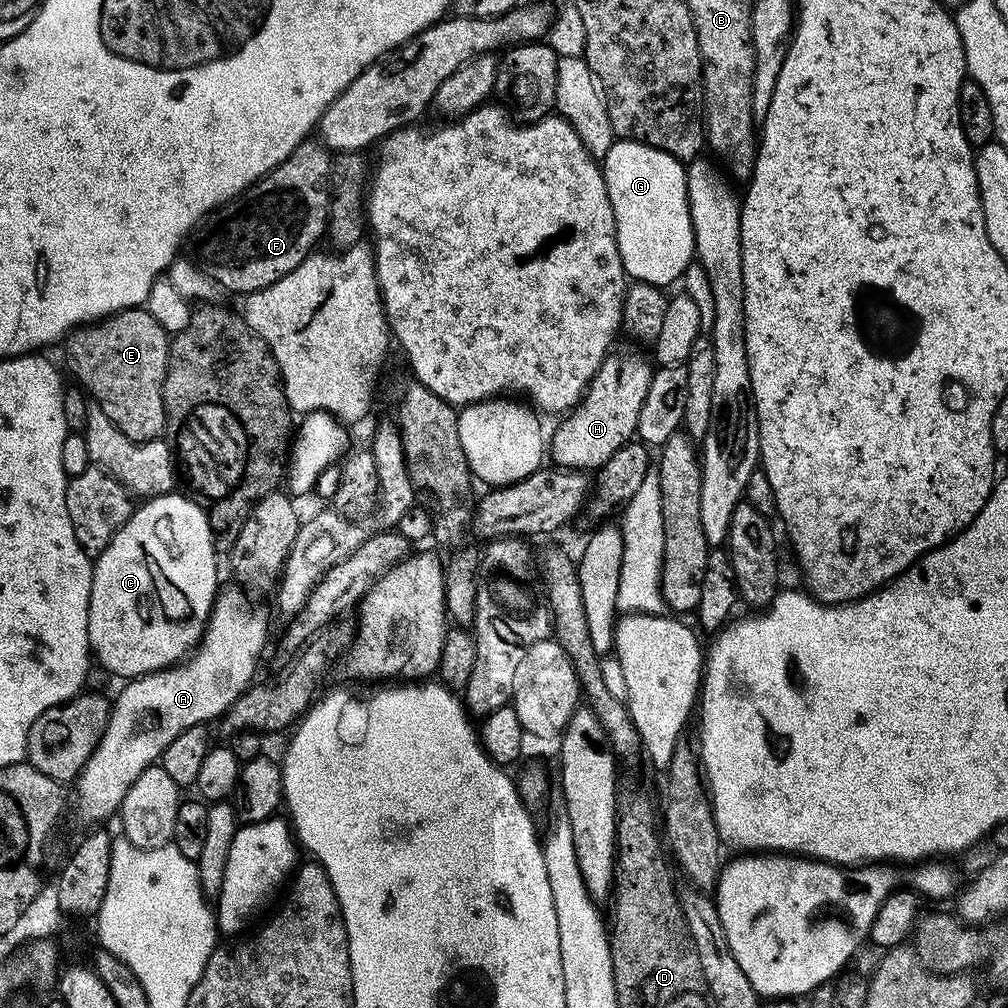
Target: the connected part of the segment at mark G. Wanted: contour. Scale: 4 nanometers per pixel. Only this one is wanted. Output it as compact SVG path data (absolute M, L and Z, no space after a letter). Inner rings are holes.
M613 139L602 157L604 185L614 210L616 245L624 271L633 281L657 286L677 283L694 260L684 169L670 154L633 140Z

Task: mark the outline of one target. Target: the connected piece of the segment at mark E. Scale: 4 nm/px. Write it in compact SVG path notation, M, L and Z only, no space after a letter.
M147 307L125 308L114 316L99 322L81 326L63 341L64 360L68 368L80 379L80 384L93 396L95 403L128 436L133 438L156 438L166 428L166 405L162 385L168 369L169 333L148 312Z

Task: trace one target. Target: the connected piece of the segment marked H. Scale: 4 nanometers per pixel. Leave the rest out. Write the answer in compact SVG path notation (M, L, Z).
M620 352L617 356L616 353L609 355L596 377L588 383L583 400L576 405L571 414L561 419L564 421L557 426L552 438L550 436L550 456L557 460L555 463L561 469L599 469L600 465L609 460L623 444L629 443L636 436L638 414L642 414L642 402L646 402L646 394L650 390L654 371L653 361L649 360L643 360L636 352Z

